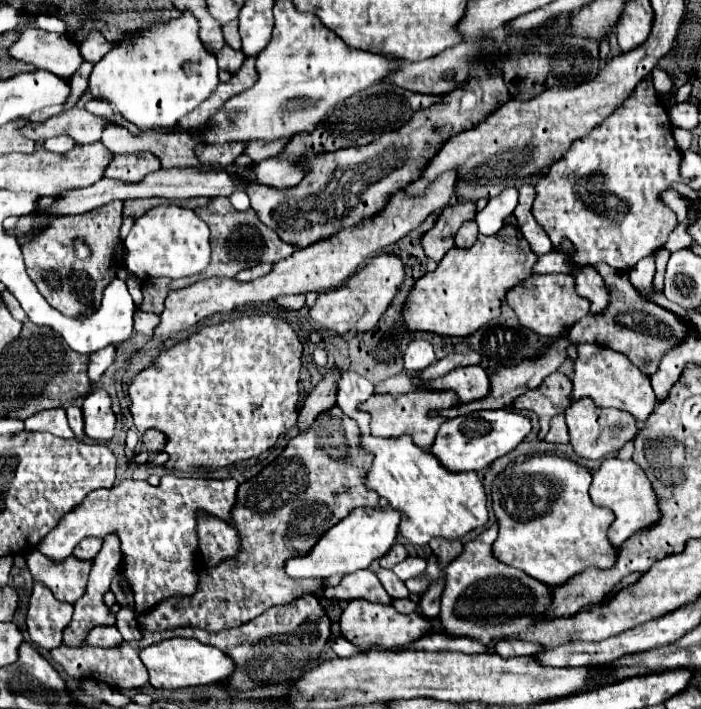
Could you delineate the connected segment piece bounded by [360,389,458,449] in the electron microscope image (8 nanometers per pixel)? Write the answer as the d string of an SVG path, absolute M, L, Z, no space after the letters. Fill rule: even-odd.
M414 389L414 391L404 393L404 395L378 395L378 393L374 393L368 401L364 401L360 411L370 413L370 435L374 435L374 437L410 435L418 447L428 449L432 445L432 439L436 437L436 427L440 427L440 423L444 421L444 419L430 419L428 411L448 409L456 403L458 403L458 399L452 391L442 393L442 391L430 391L430 389Z

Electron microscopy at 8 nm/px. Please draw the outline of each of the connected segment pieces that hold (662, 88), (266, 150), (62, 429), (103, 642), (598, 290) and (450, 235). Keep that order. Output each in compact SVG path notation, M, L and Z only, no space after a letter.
M654 67L654 71L652 71L652 81L654 81L656 93L664 99L664 105L670 109L670 107L672 107L672 91L674 91L670 75L668 75L664 69Z
M278 139L278 141L250 141L246 147L246 155L252 157L252 161L260 161L266 157L276 157L284 151L290 139Z
M58 407L58 409L46 409L46 411L40 411L32 417L28 417L24 421L26 429L28 431L48 431L56 437L62 437L62 439L72 439L72 429L68 427L68 421L66 421L66 409Z
M94 627L84 637L84 643L100 645L100 647L114 647L114 643L122 643L122 635L116 627Z
M592 267L576 269L574 279L576 279L578 295L582 295L590 301L590 313L602 315L602 311L606 311L608 303L610 303L610 295L608 295L604 279L600 279L600 275Z
M476 203L448 205L438 217L436 225L422 237L426 255L432 261L440 261L454 247L456 231L462 227L464 221L472 221L474 215L476 215Z

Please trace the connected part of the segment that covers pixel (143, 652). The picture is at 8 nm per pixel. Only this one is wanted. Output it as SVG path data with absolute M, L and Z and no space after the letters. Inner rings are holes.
M182 637L164 639L152 643L150 647L140 649L140 661L150 673L148 683L156 689L168 689L168 691L218 683L234 671L234 663L228 659L228 655L220 653L216 647L208 647L198 639L182 639Z

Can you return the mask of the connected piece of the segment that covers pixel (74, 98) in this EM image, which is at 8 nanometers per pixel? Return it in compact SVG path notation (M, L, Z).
M84 61L82 65L80 65L80 71L76 71L76 75L70 79L70 87L72 87L72 93L70 93L70 99L64 103L64 111L68 111L68 109L72 109L78 101L80 101L80 97L86 93L86 89L88 89L88 77L90 77L90 71L92 71L92 65L88 63L88 61Z

